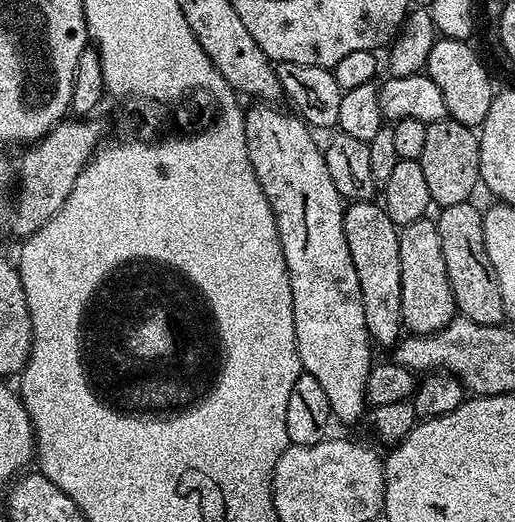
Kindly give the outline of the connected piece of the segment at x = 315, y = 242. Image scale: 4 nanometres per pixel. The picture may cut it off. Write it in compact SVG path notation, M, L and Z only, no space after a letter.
M252 105L244 113L244 128L246 129L246 149L250 153L250 165L254 165L254 173L258 177L258 185L262 185L262 193L266 193L266 201L270 201L270 209L276 218L278 225L278 237L282 245L282 253L286 257L286 269L290 277L292 286L292 304L294 305L294 333L296 334L296 344L300 354L300 366L307 374L312 375L322 385L326 392L326 401L330 401L330 409L337 420L344 423L356 423L366 412L366 377L370 369L374 366L372 351L374 344L368 338L366 329L366 317L364 316L364 306L362 305L362 289L358 285L358 273L354 269L354 261L350 257L350 245L346 245L346 233L344 232L344 208L345 200L341 199L338 189L334 189L334 181L330 181L330 172L326 170L326 161L321 144L316 144L313 132L307 123L299 115L291 110L283 111L280 105Z

